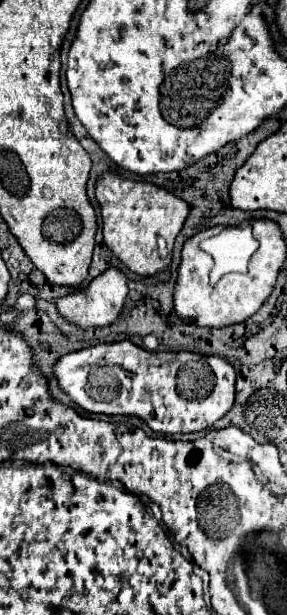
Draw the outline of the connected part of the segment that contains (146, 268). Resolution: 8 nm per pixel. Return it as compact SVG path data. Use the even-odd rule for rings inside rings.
M102 173L96 181L94 195L100 203L102 213L102 233L104 241L110 251L134 273L138 275L156 275L170 265L170 255L162 259L156 249L156 239L164 237L168 243L168 251L172 251L174 239L180 233L186 217L188 217L188 203L170 191L146 183L146 181L132 181L124 179L116 173Z

